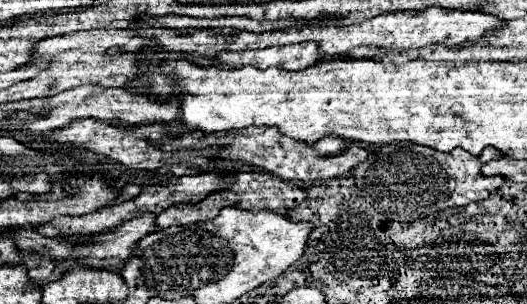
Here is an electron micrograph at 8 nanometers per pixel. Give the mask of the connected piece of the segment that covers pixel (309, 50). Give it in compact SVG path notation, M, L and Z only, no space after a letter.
M299 42L299 44L273 46L273 48L263 48L263 50L223 52L223 54L217 54L217 58L229 68L243 68L251 64L255 68L277 66L283 70L303 70L307 66L317 64L319 46L317 42Z

